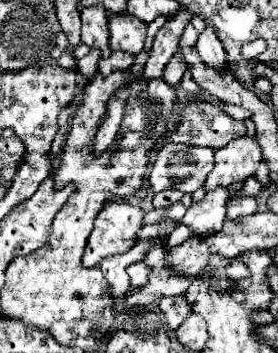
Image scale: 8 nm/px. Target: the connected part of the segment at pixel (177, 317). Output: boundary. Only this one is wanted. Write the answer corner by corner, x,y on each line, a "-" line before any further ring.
163,296
159,300
159,308
167,318
167,324
171,330
177,330
181,326
181,322
189,316
189,306
185,306
185,298
183,296
175,296
175,298
167,298

